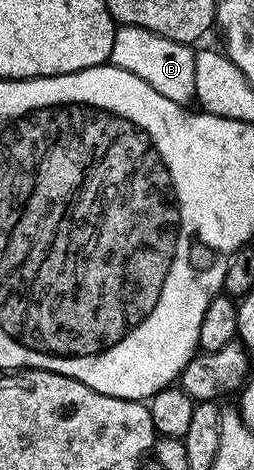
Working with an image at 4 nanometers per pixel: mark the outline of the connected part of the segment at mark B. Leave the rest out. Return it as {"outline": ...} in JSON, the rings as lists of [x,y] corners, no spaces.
{"outline":[[[133,24],[117,27],[114,34],[114,50],[111,65],[121,68],[134,78],[142,78],[146,86],[154,86],[162,98],[170,98],[170,102],[188,106],[196,99],[194,86],[194,62],[196,52],[192,44],[179,44],[165,36],[154,34],[149,28],[139,28]]]}

